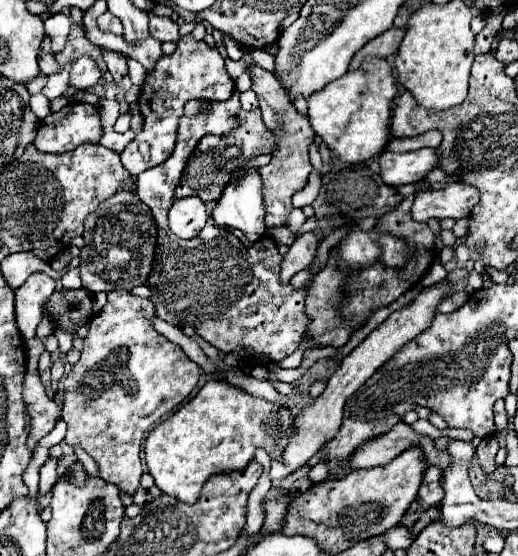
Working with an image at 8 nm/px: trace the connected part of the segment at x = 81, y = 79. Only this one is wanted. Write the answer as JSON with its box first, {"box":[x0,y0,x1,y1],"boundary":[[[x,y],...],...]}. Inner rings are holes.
{"box":[70,56,102,88],"boundary":[[[80,56],[70,70],[70,86],[74,88],[92,88],[102,78],[98,64],[90,56]]]}

